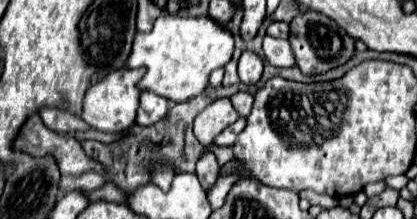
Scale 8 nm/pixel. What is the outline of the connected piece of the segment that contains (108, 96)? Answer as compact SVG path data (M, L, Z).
M116 69L108 73L108 77L100 79L92 89L88 89L84 101L82 101L82 113L80 119L86 121L90 127L106 133L118 133L126 131L134 125L136 119L136 109L138 109L138 99L140 99L140 89L136 87L138 81L142 79L144 69Z

